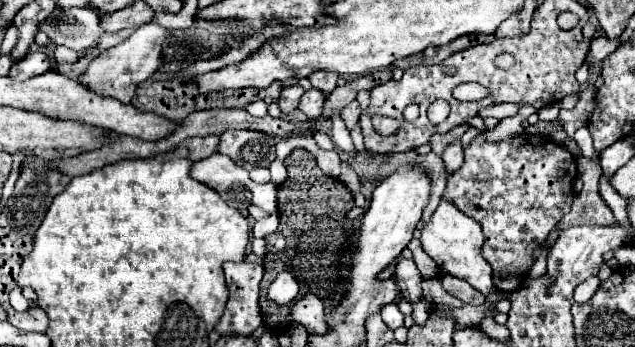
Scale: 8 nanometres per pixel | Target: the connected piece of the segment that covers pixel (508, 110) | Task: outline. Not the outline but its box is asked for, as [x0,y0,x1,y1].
[480,103,518,119]

